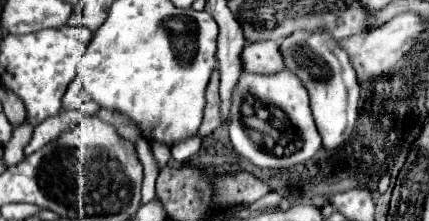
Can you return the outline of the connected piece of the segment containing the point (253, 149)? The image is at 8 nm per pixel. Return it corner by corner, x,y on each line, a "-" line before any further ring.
289,70
271,76
249,72
241,76
233,94
229,136
239,156
267,170
307,162
321,148
321,136
309,108
309,94
301,80

